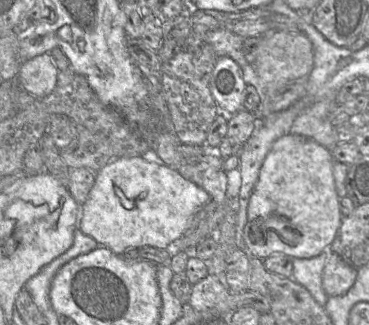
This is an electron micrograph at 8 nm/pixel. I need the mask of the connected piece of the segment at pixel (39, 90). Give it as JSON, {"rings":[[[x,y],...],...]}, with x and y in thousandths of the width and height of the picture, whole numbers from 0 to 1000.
{"rings":[[[119,163],[54,197],[46,249],[73,286],[117,302],[152,268],[160,222],[138,169]]]}

